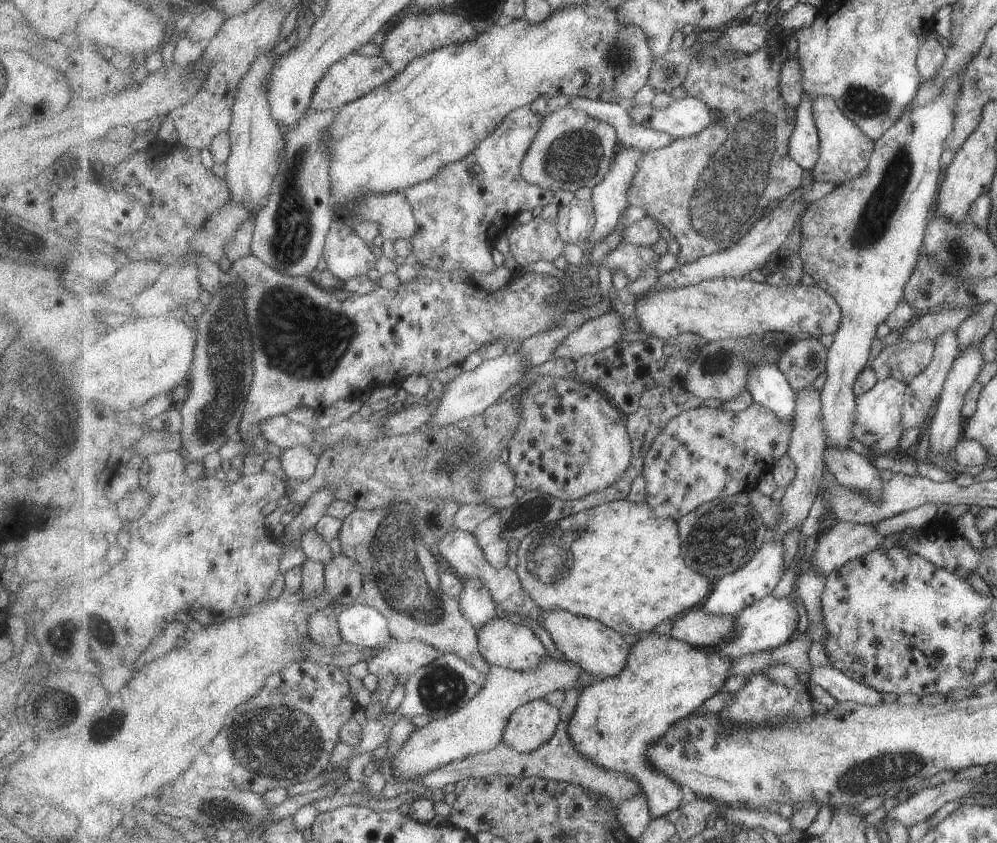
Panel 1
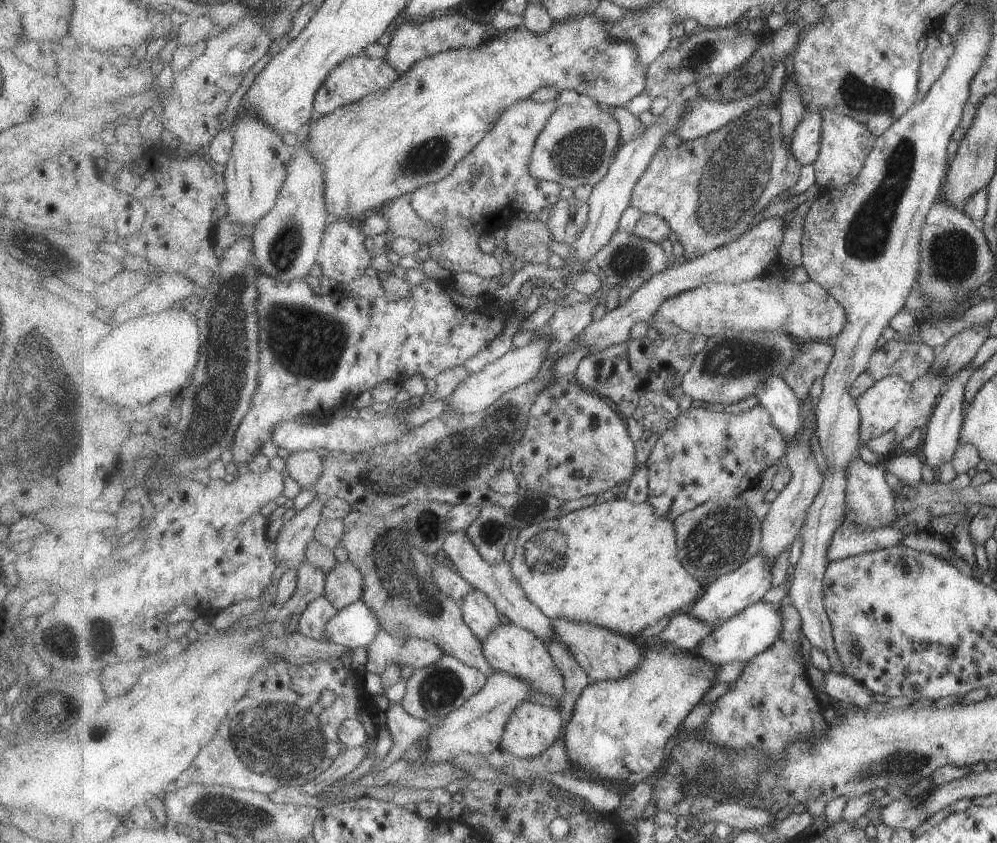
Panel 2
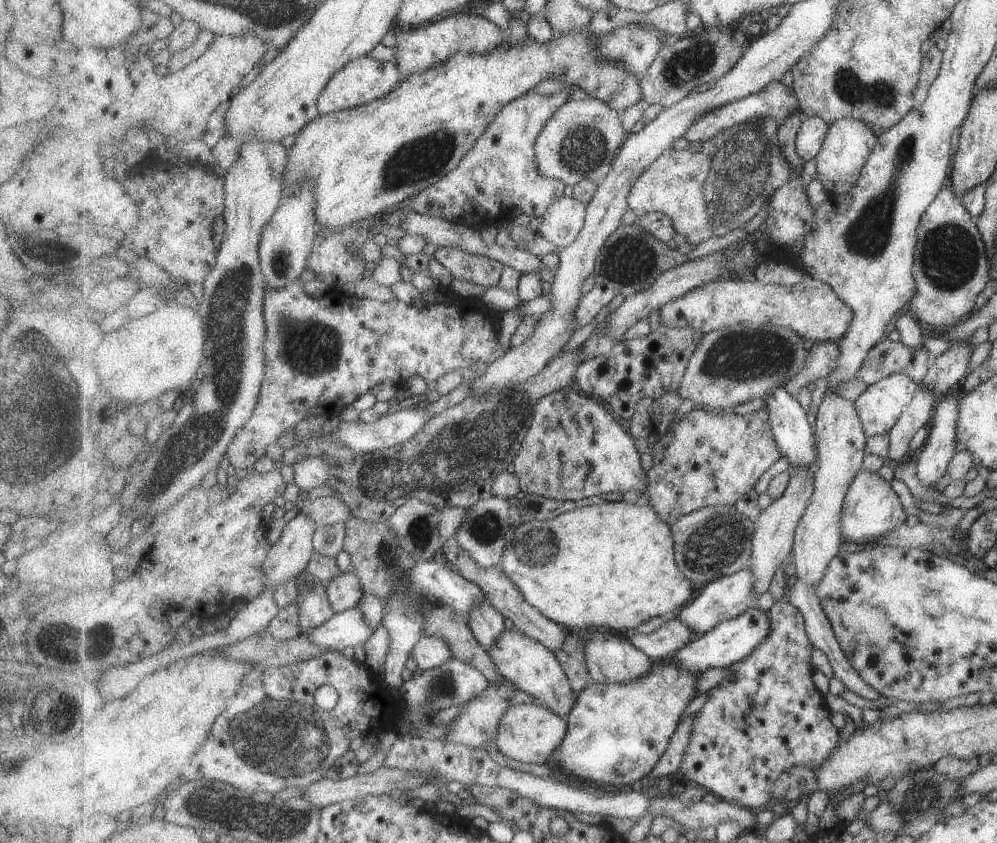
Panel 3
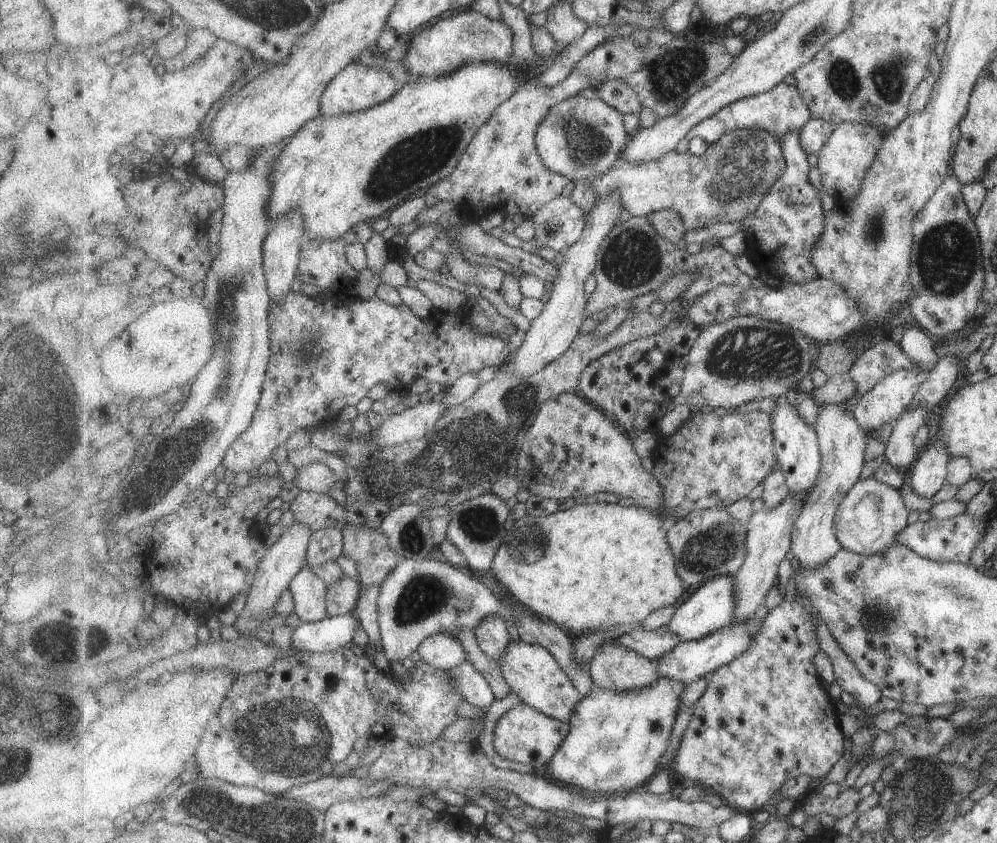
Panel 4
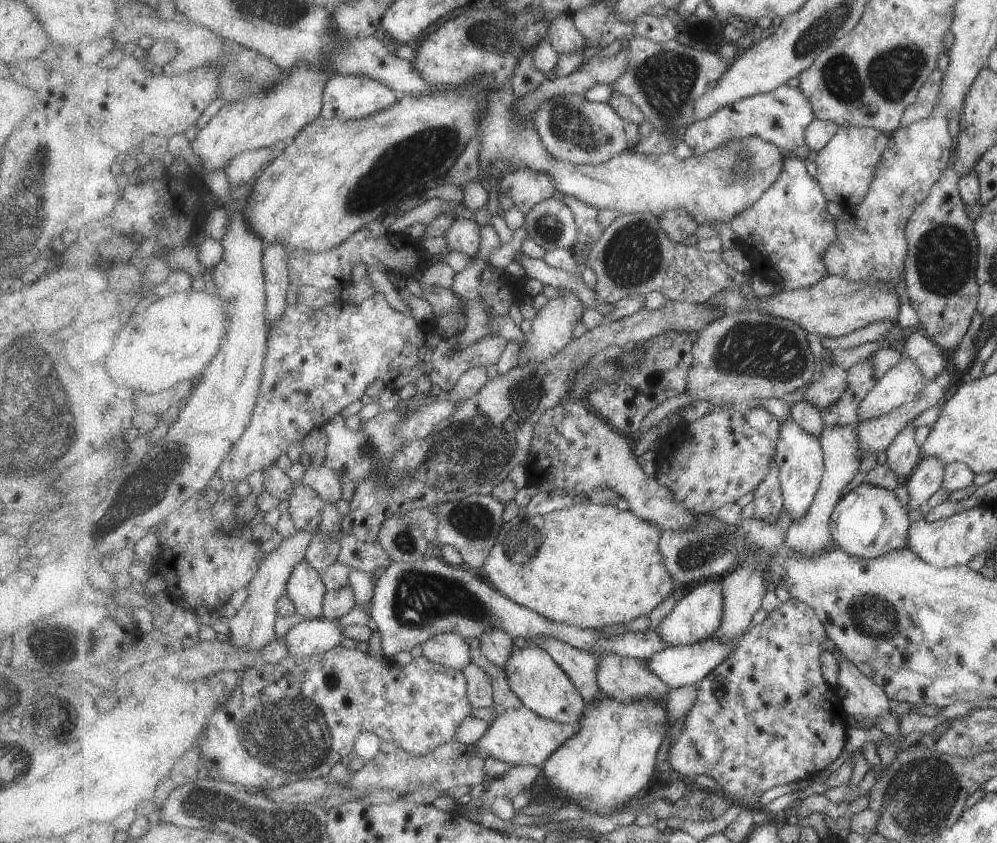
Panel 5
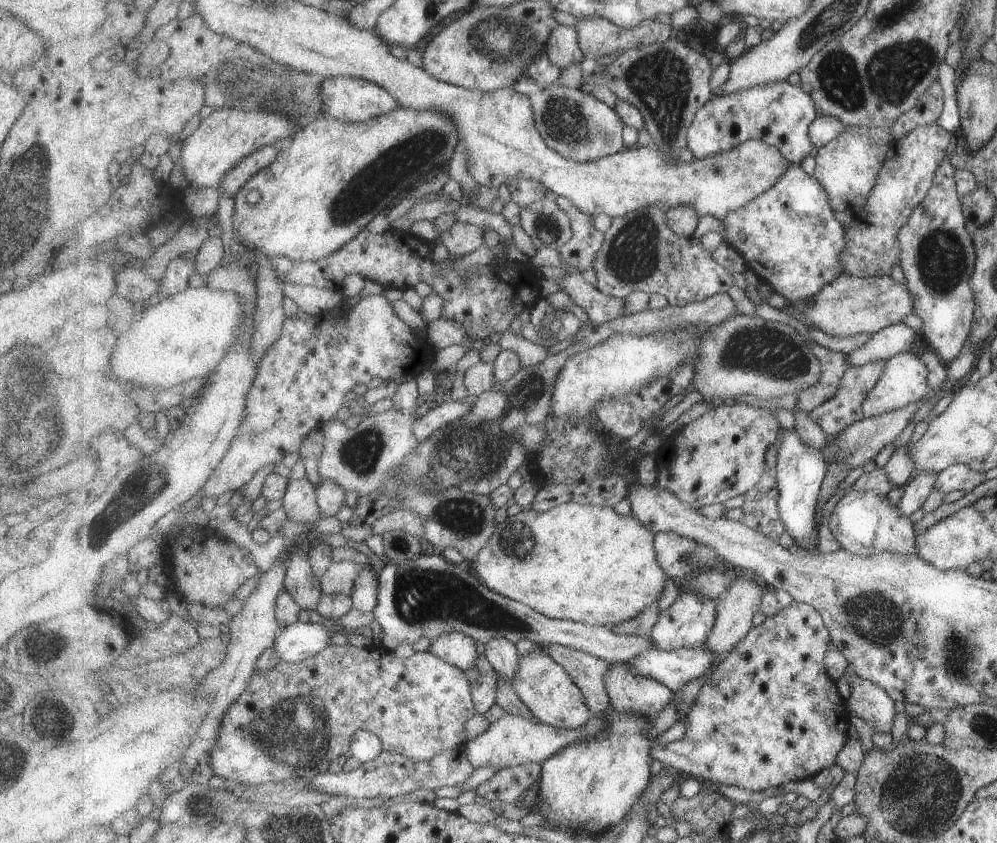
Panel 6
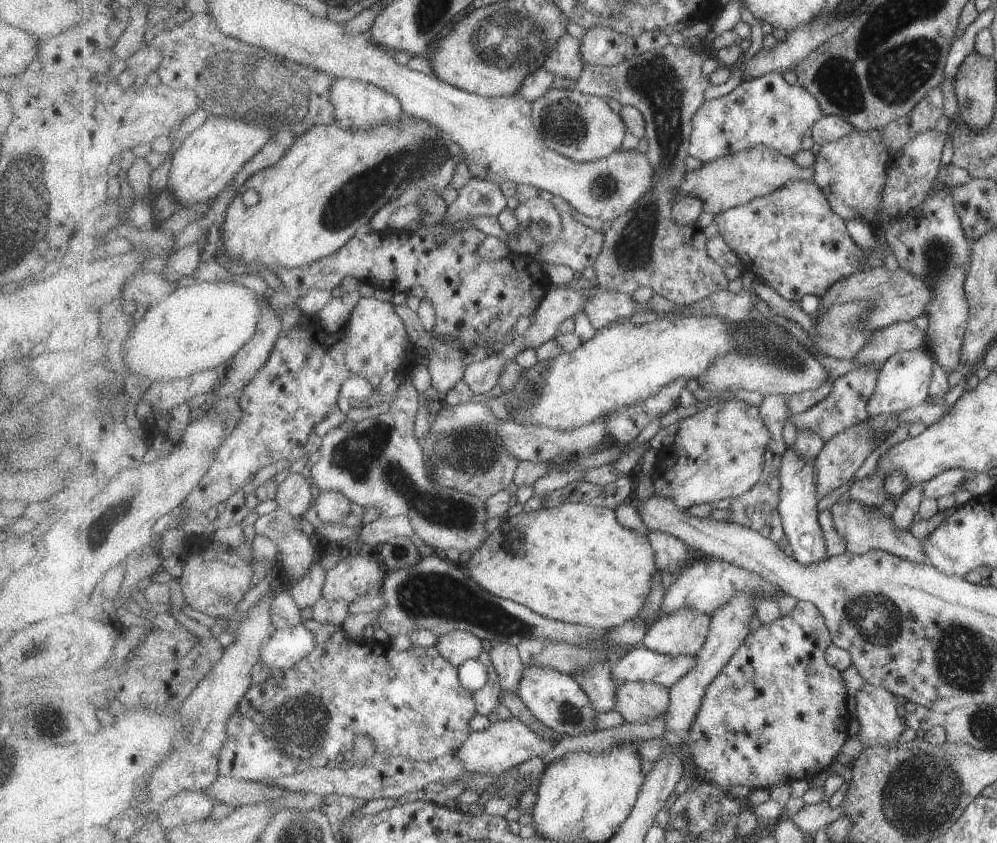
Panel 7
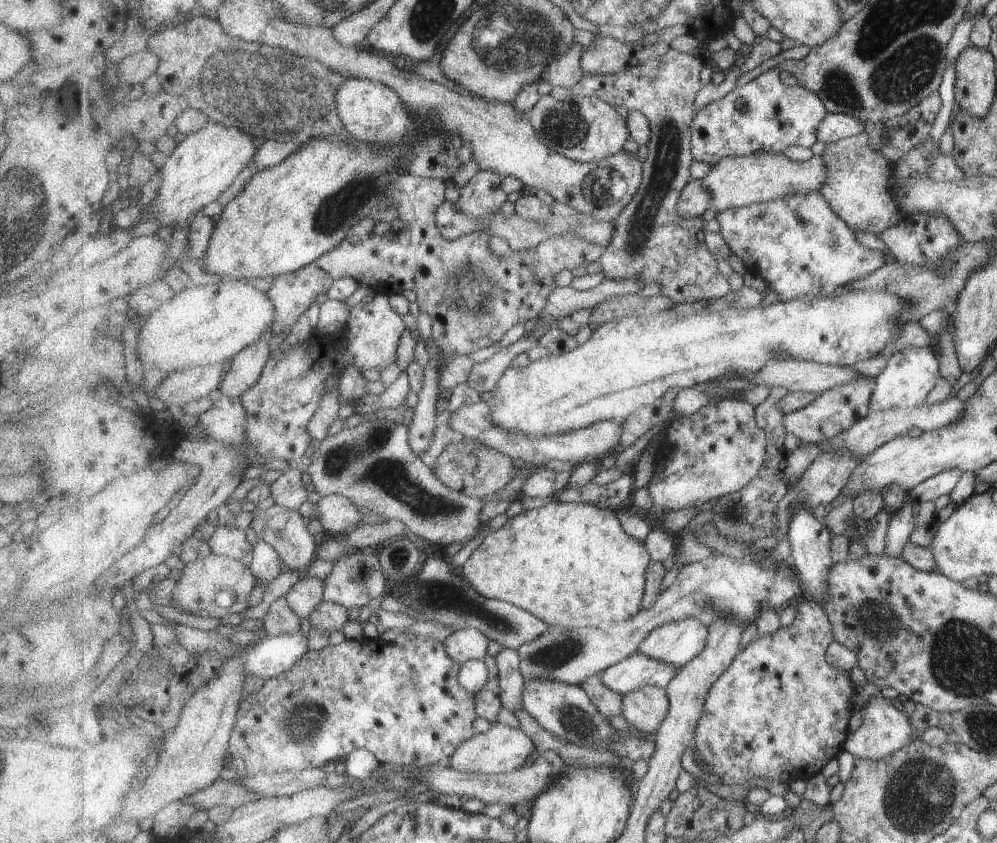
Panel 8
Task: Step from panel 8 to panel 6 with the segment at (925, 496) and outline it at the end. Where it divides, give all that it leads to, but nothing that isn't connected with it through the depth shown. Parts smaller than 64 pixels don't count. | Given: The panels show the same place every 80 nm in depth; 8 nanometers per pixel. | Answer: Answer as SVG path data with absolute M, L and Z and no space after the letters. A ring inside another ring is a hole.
M955 463L936 474L932 488L943 494L951 491L965 493L967 490L975 488L979 482L981 482L981 473L977 474L963 463Z

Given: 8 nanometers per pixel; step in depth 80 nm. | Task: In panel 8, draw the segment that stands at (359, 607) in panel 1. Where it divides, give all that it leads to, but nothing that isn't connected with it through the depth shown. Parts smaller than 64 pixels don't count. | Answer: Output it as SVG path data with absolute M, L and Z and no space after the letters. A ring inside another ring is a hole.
M302 631L281 633L251 646L245 664L248 675L267 680L291 670L309 651L309 638Z

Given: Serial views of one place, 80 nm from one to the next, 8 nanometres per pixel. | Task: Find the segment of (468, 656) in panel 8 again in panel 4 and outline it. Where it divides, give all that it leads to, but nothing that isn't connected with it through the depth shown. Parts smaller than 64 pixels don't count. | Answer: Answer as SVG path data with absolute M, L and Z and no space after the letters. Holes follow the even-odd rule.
M447 633L428 636L417 650L424 663L448 671L466 661L466 650L462 642Z

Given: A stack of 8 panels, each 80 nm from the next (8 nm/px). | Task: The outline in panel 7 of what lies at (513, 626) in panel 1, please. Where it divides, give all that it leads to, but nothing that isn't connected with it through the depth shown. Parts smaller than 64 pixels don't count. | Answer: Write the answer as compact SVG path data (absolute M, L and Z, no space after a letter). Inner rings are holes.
M531 665L525 669L517 693L531 709L533 716L556 734L581 737L599 730L599 713L574 676L549 666Z

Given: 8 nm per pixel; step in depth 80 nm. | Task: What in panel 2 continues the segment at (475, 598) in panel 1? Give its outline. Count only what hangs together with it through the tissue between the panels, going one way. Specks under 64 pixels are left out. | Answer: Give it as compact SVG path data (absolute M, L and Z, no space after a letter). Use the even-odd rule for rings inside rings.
M473 589L468 596L458 601L462 608L465 622L471 627L471 630L483 642L495 630L495 627L501 625L500 612L495 601L481 589Z

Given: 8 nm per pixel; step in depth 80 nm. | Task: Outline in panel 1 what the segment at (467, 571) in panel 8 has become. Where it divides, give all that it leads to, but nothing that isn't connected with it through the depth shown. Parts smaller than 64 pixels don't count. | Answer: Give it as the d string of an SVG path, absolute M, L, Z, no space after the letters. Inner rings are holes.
M619 499L603 503L543 526L523 538L517 552L516 571L525 590L541 609L563 609L604 622L613 630L631 637L641 632L651 633L661 622L673 621L702 606L713 590L712 580L694 571L685 560L679 529L677 520L657 516L647 500L635 503Z

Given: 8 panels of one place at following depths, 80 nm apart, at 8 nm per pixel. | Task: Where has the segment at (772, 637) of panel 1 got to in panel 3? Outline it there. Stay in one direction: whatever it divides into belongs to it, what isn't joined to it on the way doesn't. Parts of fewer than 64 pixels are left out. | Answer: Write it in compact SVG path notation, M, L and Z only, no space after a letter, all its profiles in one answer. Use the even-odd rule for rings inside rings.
M749 607L743 614L731 620L722 622L713 630L699 636L699 638L678 650L670 660L683 665L694 673L701 674L707 668L725 668L747 658L770 634L772 620L770 610L767 612Z

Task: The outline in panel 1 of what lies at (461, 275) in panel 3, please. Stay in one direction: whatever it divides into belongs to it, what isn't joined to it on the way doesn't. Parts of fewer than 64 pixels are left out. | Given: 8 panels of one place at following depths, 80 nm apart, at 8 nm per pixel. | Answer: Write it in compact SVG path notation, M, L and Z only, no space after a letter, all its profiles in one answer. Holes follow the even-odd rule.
M532 105L515 109L489 137L462 161L444 166L433 178L410 186L403 192L413 207L418 231L411 242L418 266L453 272L468 270L471 273L489 274L495 266L495 239L498 232L505 232L508 226L523 214L523 210L533 210L537 206L547 206L553 200L552 190L527 182L522 175L522 162L533 144L545 115L535 112Z

